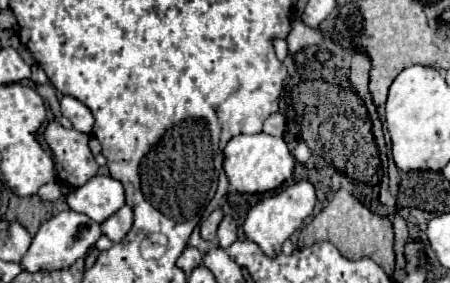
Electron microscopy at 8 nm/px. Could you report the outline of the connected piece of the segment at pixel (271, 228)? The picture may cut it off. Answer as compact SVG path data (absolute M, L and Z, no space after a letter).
M306 180L302 182L296 182L288 188L282 188L280 192L276 194L270 194L266 196L264 200L260 200L256 206L250 208L248 216L246 216L246 222L244 222L244 234L250 242L258 244L260 250L268 256L268 258L274 258L282 252L282 244L302 226L302 222L312 214L314 210L314 202L316 202L316 196L314 196L314 186Z

